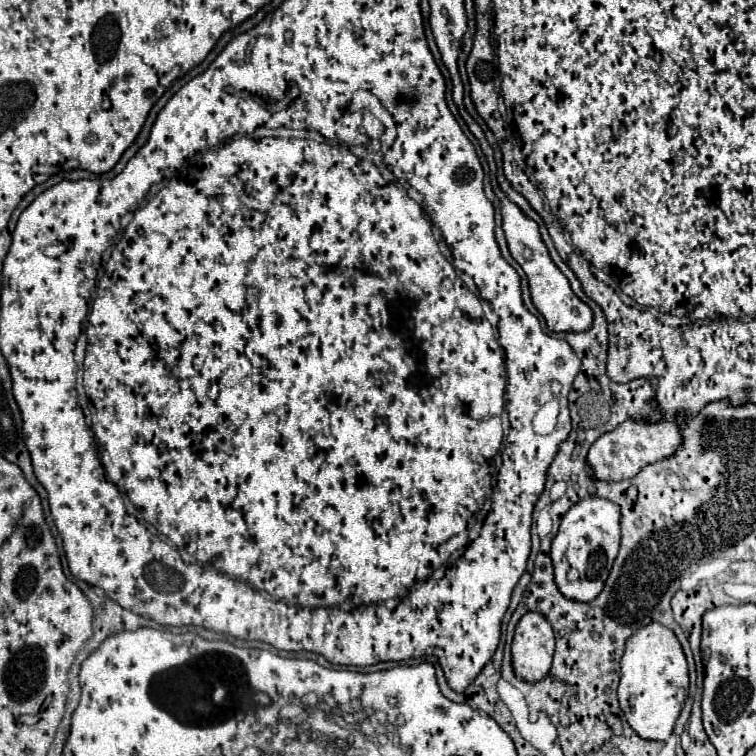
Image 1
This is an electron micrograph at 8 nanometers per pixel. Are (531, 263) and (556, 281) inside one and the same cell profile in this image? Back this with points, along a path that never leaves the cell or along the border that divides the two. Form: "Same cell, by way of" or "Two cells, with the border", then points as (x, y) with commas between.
Same cell, by way of (546, 267)

